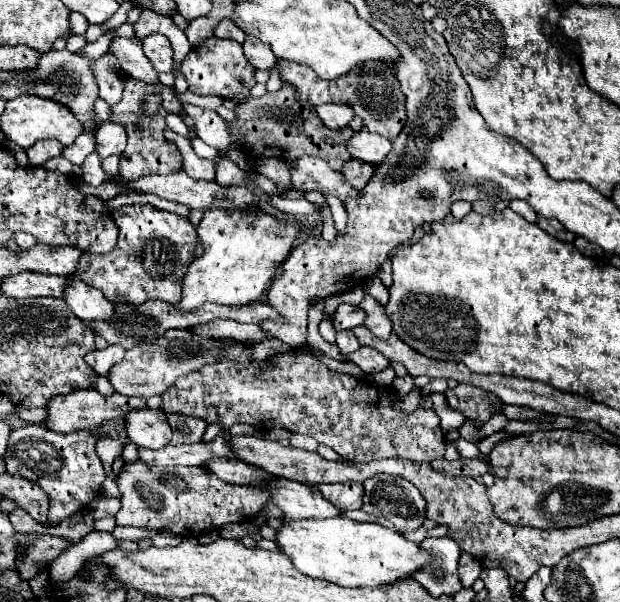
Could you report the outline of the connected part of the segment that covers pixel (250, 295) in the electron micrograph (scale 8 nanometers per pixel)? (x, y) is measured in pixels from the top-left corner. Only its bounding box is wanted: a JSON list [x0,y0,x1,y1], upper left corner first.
[176,207,302,311]

